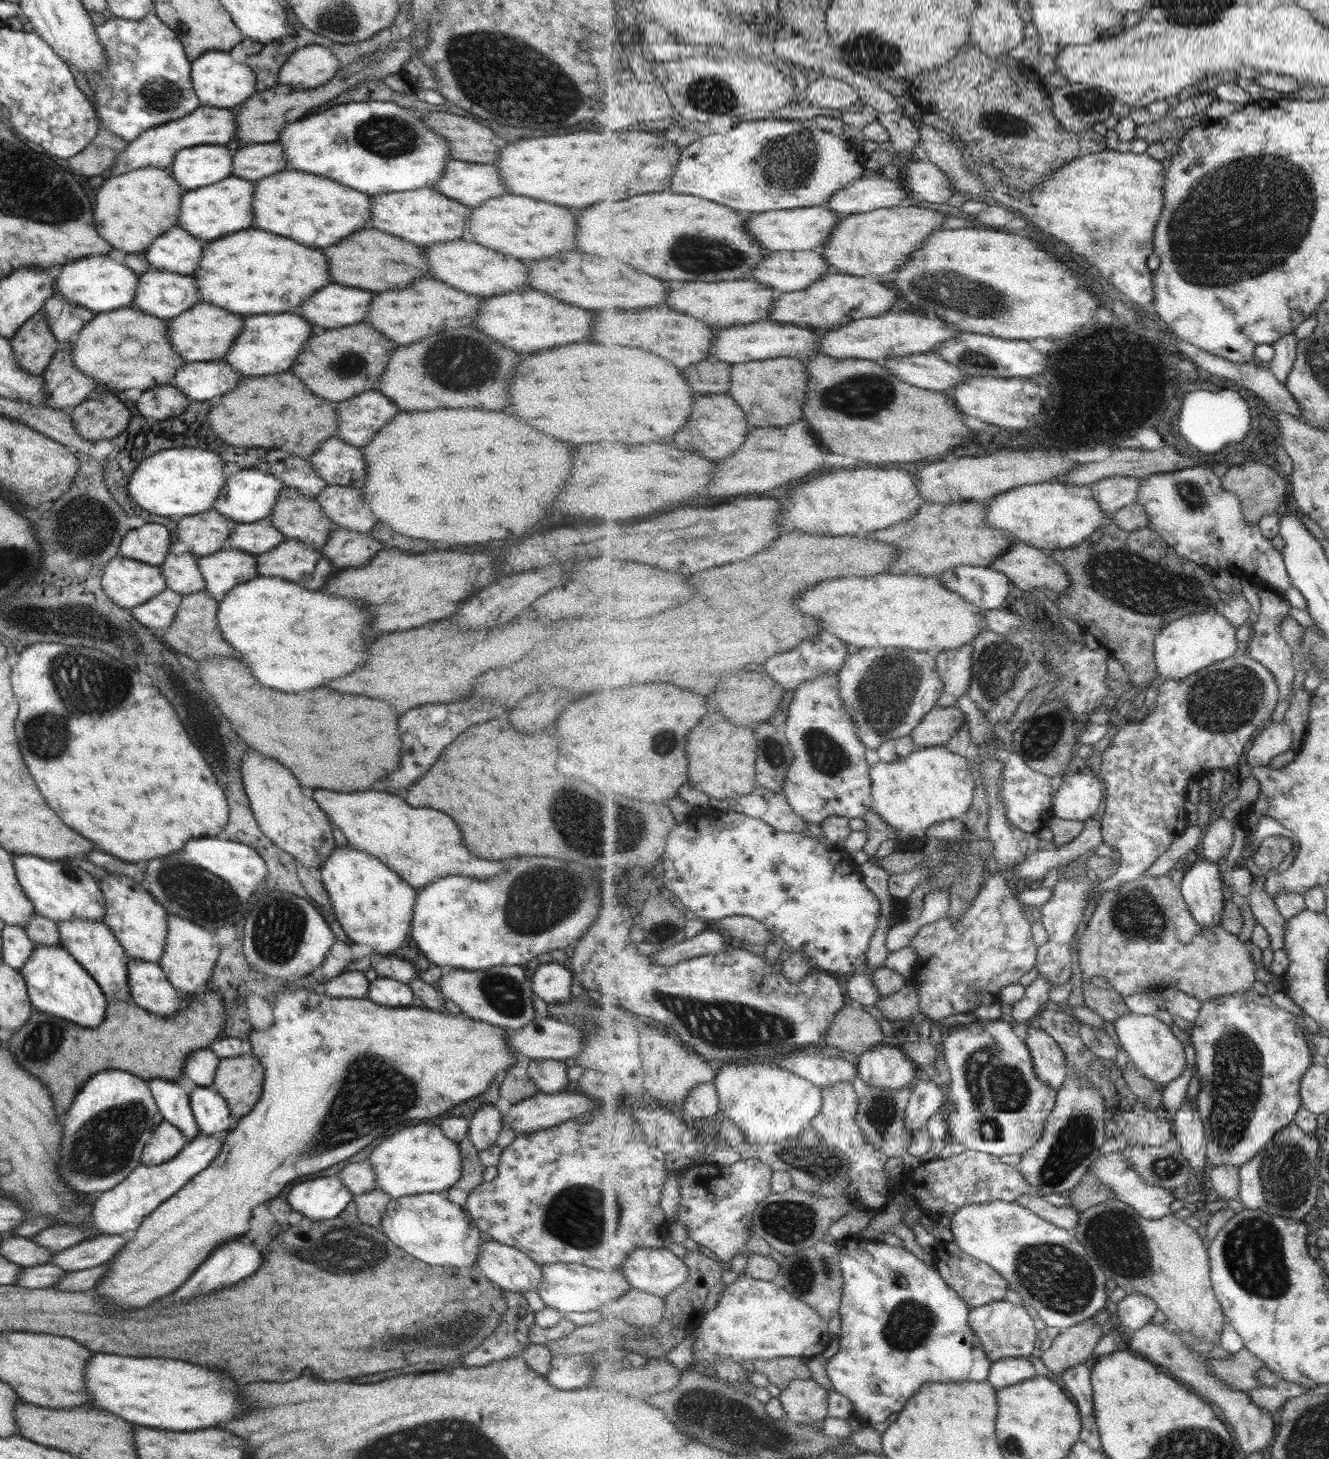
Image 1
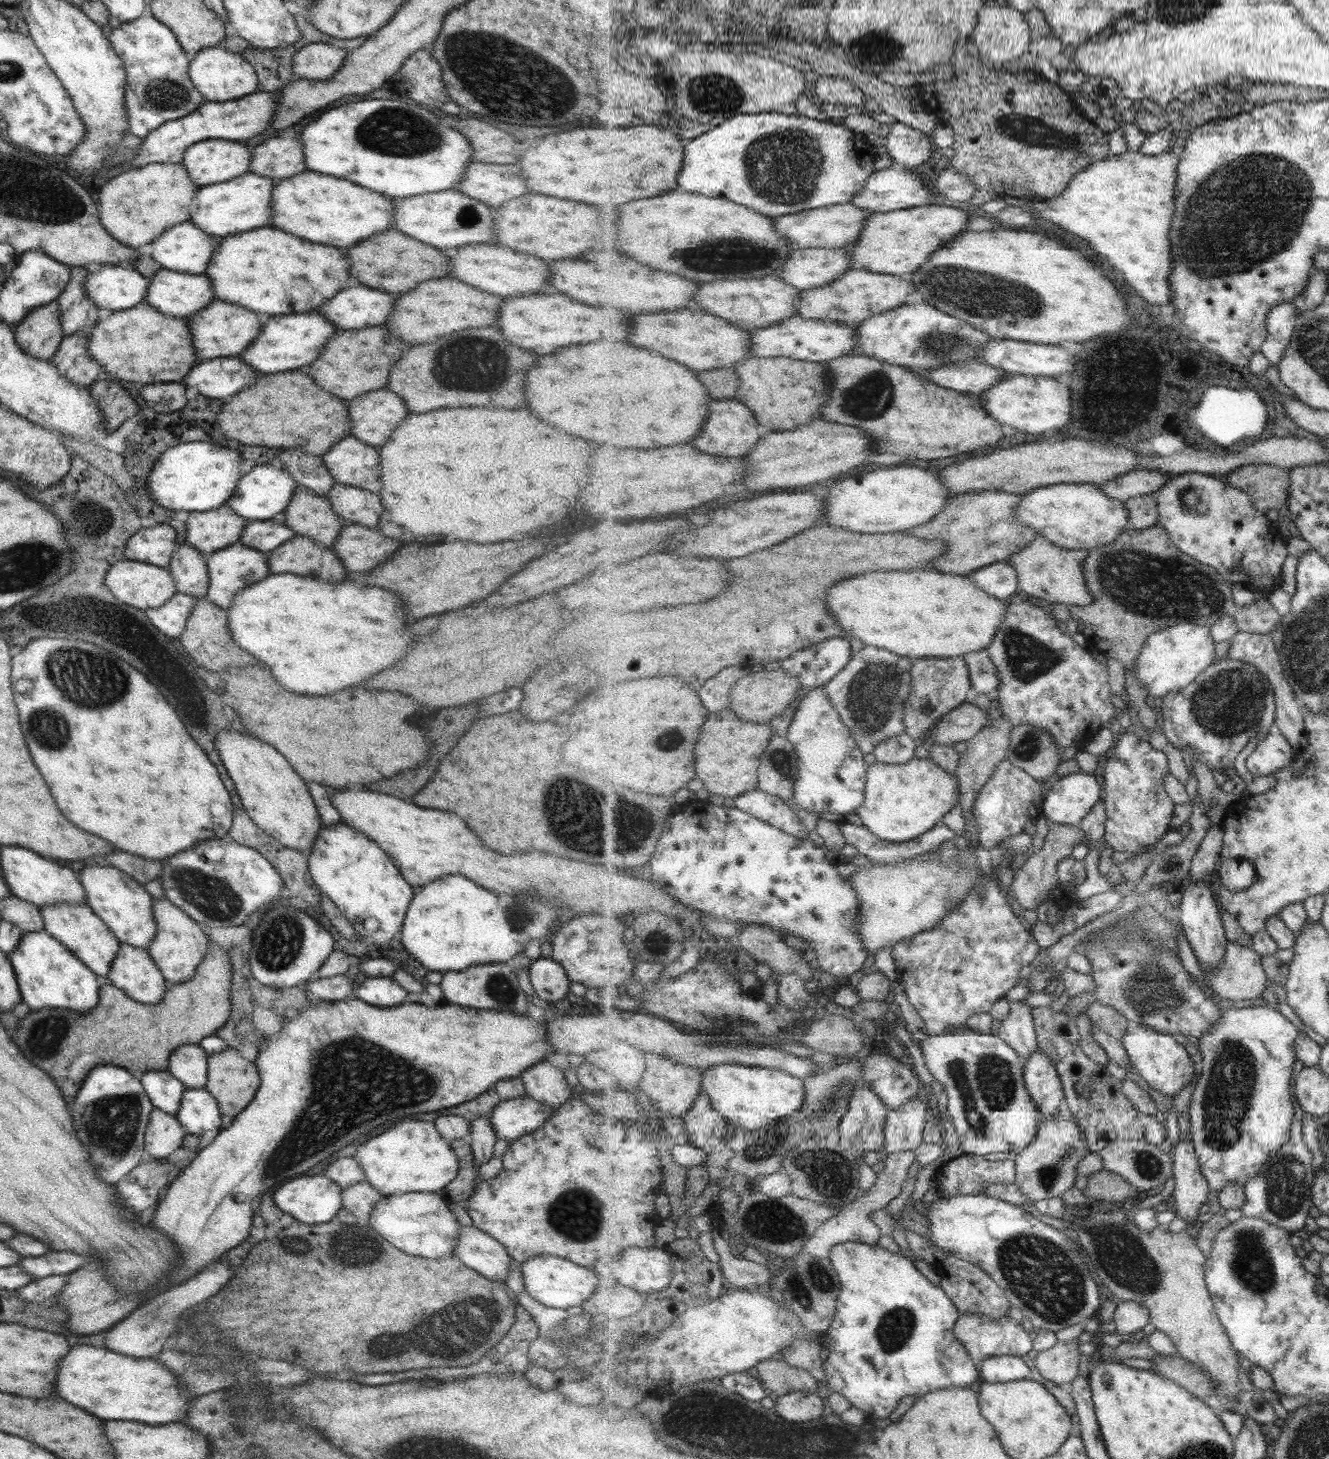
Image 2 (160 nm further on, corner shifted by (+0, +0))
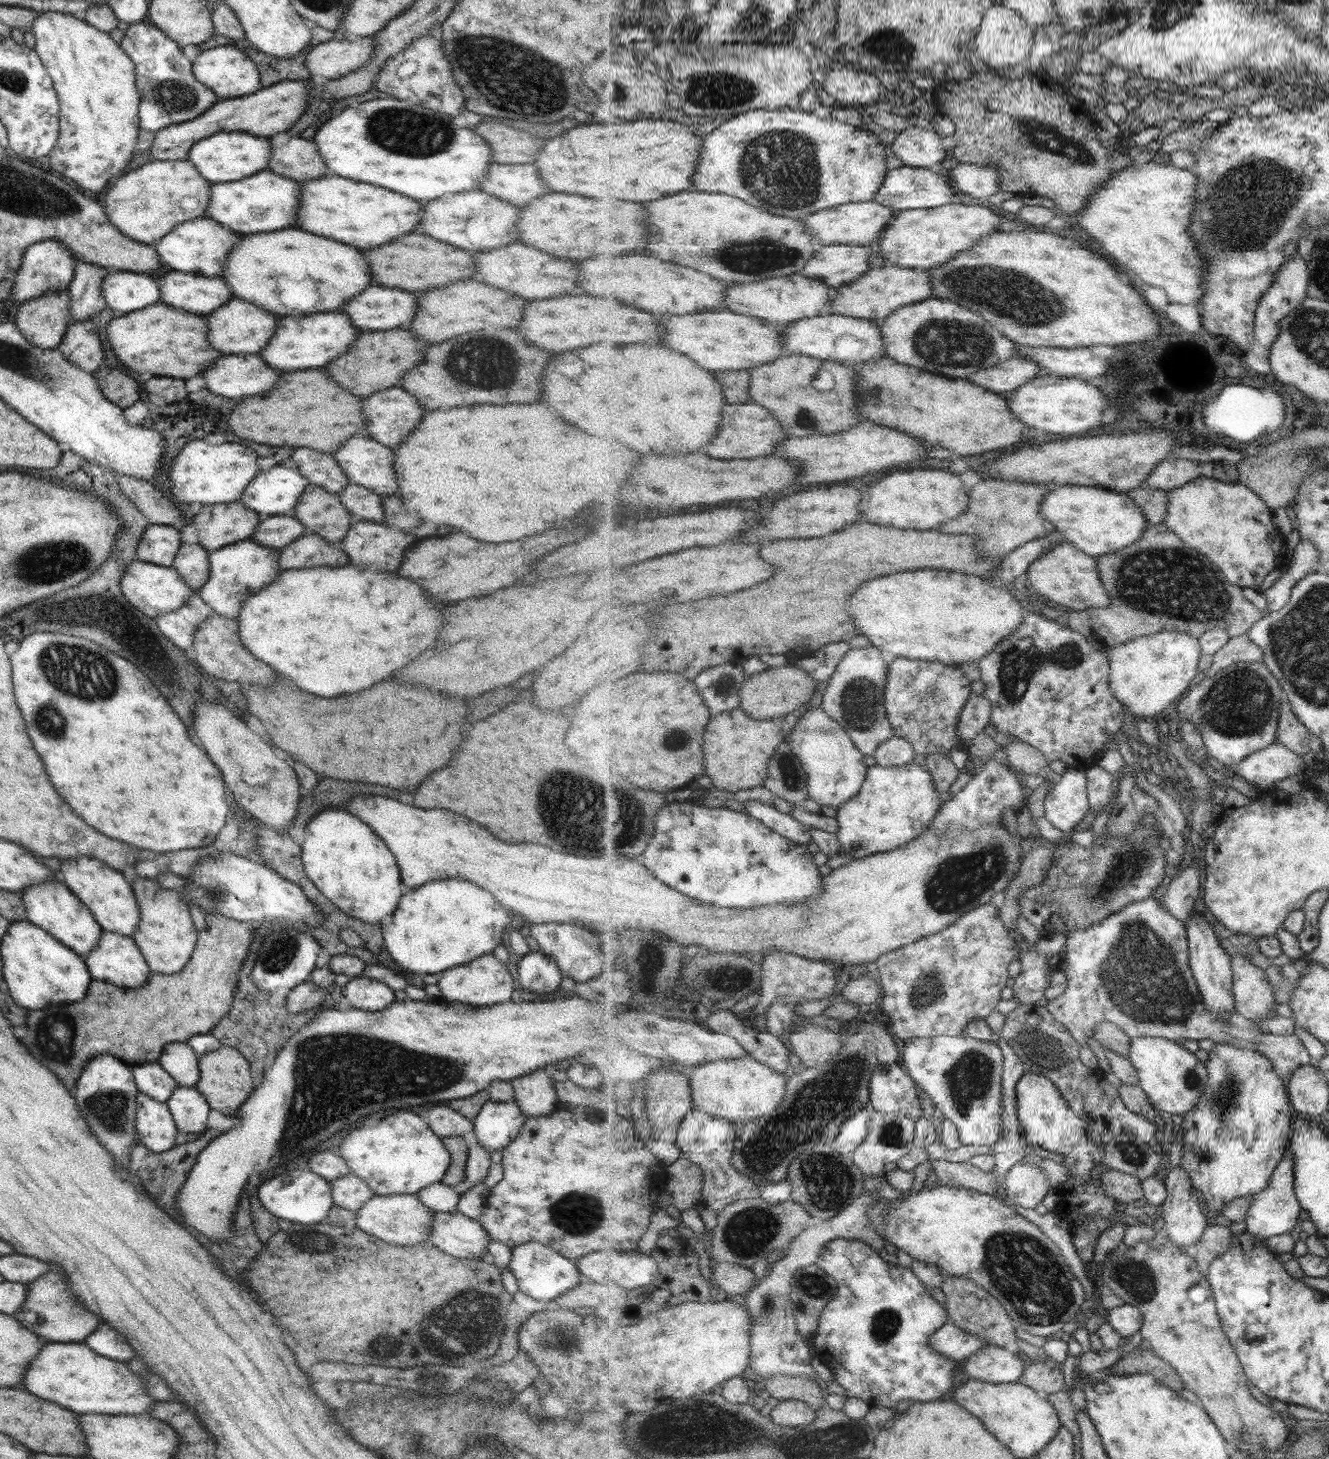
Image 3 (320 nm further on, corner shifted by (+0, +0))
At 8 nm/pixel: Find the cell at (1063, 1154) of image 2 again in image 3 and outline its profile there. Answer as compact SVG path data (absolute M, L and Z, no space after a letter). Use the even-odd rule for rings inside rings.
M1022 1161L1014 1164L1003 1177L1003 1187L1009 1197L1009 1203L1032 1209L1037 1208L1053 1189L1039 1167Z

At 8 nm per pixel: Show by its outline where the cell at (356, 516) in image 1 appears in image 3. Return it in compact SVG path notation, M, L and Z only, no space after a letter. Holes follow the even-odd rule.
M348 483L338 497L353 520L384 522L383 497L371 489Z

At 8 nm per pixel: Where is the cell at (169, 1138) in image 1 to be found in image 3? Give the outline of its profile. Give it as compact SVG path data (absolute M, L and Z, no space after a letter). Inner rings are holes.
M138 1093L135 1098L135 1138L153 1153L175 1146L176 1126L167 1106Z

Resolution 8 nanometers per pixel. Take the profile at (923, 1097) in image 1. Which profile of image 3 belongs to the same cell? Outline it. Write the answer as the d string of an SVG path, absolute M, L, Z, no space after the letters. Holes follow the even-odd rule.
M871 1112L869 1120L869 1134L865 1142L851 1154L853 1162L859 1166L865 1176L883 1175L885 1164L897 1163L915 1148L915 1131L917 1122L905 1115L893 1115L891 1113Z

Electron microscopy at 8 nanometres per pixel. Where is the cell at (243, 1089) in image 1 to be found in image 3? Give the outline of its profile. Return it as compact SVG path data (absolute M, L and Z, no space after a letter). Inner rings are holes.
M220 1046L213 1052L202 1054L197 1057L199 1080L193 1087L199 1095L209 1105L210 1110L216 1110L225 1117L236 1117L239 1106L250 1096L250 1093L255 1088L252 1076L249 1075L249 1068L247 1060L239 1054L238 1050L231 1047Z

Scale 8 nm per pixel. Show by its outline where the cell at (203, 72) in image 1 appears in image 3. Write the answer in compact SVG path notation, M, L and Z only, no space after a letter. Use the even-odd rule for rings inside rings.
M219 45L215 48L200 51L192 62L192 73L201 84L213 91L219 100L249 95L263 87L260 83L256 64L253 64L253 61L247 58L244 51L231 45Z

